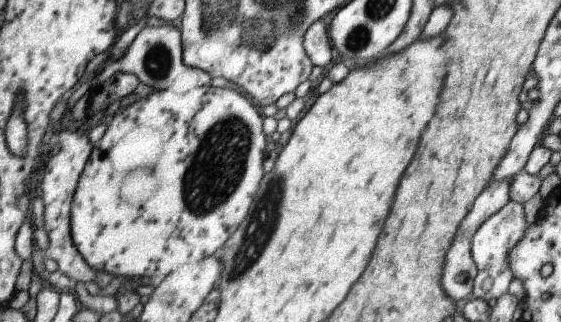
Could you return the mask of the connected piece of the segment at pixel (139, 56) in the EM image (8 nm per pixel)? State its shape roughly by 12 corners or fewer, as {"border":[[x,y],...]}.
{"border":[[145,26],[89,90],[117,72],[153,91],[209,85],[183,61],[180,31]]}

